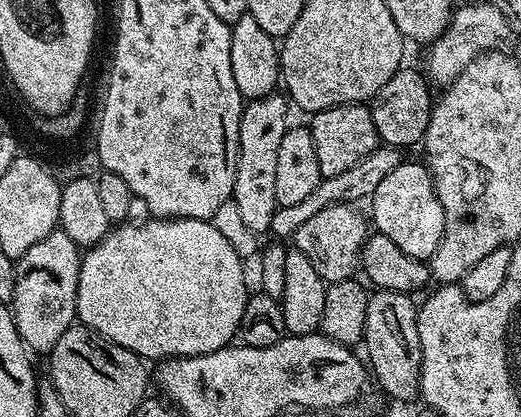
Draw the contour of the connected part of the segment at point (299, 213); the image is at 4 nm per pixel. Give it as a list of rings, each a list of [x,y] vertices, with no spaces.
[[[379,144],[378,148],[373,149],[368,155],[364,155],[364,159],[360,159],[360,163],[356,163],[356,167],[348,167],[345,171],[339,171],[336,175],[323,177],[322,181],[316,183],[316,188],[302,202],[292,203],[292,207],[284,207],[283,205],[278,207],[278,210],[272,215],[272,223],[268,230],[269,236],[274,236],[271,237],[274,239],[293,238],[296,230],[304,227],[304,223],[308,219],[312,219],[312,215],[324,211],[324,207],[354,205],[362,200],[362,202],[365,202],[373,197],[376,187],[380,187],[380,182],[383,179],[392,175],[392,171],[396,171],[396,167],[403,165],[404,157],[402,157],[402,153],[401,148]]]

